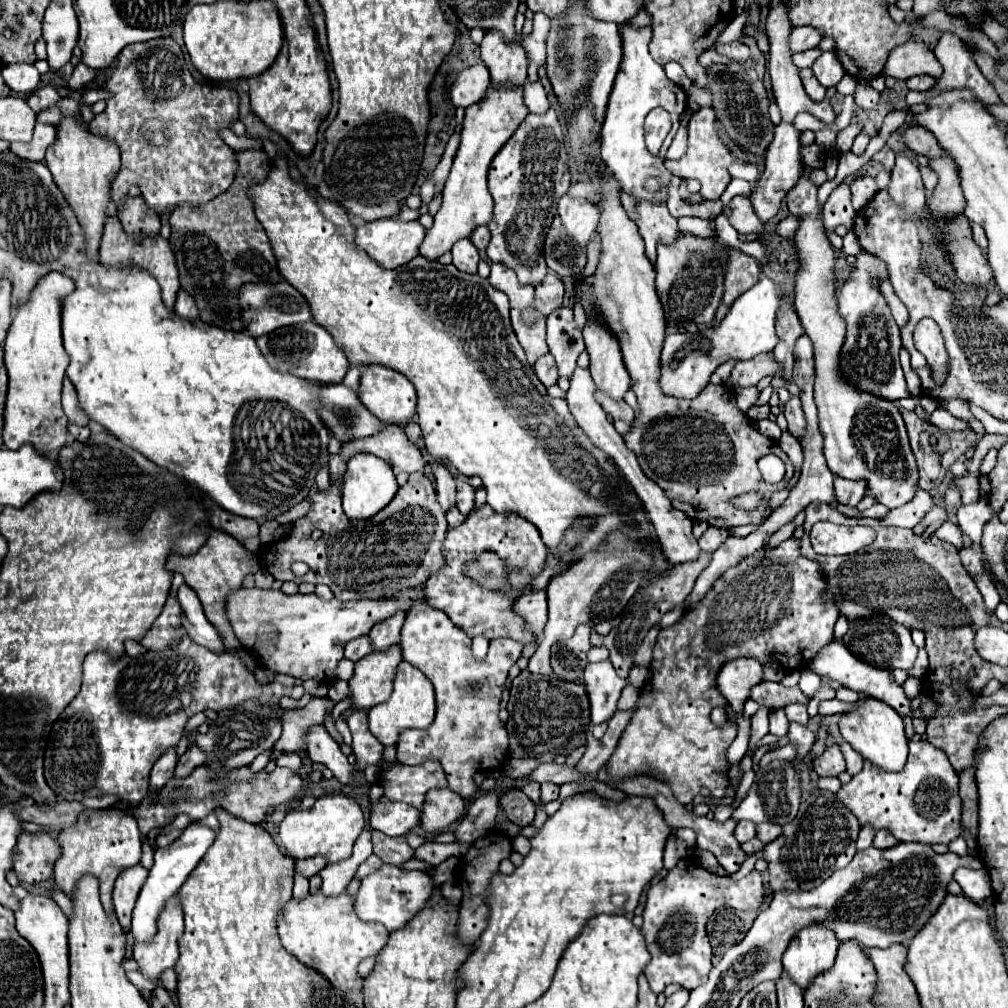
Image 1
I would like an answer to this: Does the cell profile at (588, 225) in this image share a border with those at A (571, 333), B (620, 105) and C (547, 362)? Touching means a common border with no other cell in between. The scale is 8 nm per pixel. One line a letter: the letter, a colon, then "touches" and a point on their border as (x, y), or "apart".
A: apart
B: apart
C: apart

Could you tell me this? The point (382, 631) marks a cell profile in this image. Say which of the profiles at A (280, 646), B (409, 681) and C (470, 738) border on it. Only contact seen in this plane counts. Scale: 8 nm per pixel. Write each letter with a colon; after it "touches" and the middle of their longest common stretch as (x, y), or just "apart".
A: touches (385, 620)
B: apart
C: touches (401, 628)

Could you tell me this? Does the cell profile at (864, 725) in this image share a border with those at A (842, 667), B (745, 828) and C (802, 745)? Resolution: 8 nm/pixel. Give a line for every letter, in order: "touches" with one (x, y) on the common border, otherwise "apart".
A: touches (884, 703)
B: apart
C: apart

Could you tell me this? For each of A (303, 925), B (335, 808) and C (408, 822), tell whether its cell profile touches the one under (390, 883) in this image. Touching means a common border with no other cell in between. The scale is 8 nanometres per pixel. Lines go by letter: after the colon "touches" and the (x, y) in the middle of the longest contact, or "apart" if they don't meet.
A: touches (366, 920)
B: apart
C: apart

